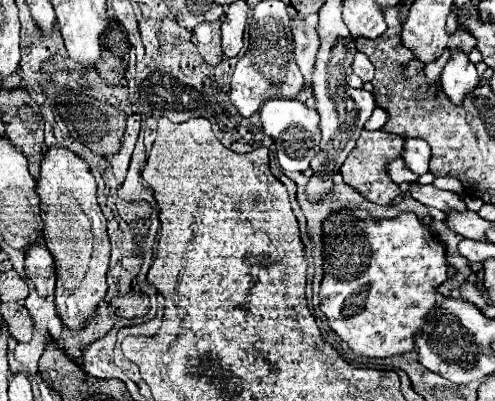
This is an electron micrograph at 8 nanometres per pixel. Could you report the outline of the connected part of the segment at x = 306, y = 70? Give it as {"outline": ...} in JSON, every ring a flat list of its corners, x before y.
{"outline":[[300,17,292,19,292,33,296,41,296,63,306,81,312,79,312,63,316,59,316,49,320,47,318,33,314,27,306,25]]}

